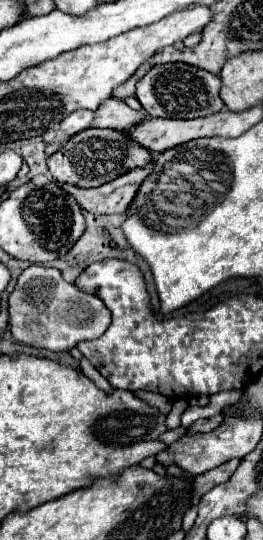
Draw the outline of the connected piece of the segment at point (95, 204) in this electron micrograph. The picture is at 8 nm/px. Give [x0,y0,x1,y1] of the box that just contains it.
[62,163,154,213]

